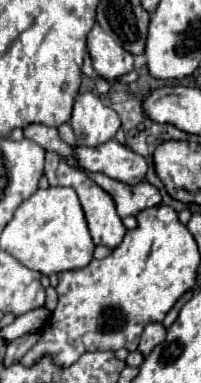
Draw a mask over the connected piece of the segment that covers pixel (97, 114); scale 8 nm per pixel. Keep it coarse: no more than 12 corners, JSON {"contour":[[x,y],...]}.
{"contour":[[79,93],[71,127],[81,147],[111,141],[117,113],[95,93]]}

